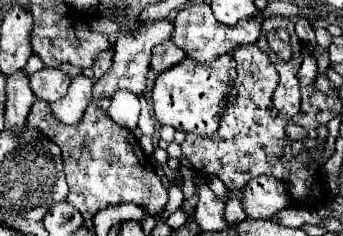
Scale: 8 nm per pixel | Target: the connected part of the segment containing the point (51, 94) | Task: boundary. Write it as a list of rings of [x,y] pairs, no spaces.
[[[44,67],[30,75],[30,89],[38,99],[48,103],[62,99],[68,93],[68,85],[70,77],[54,67]]]

